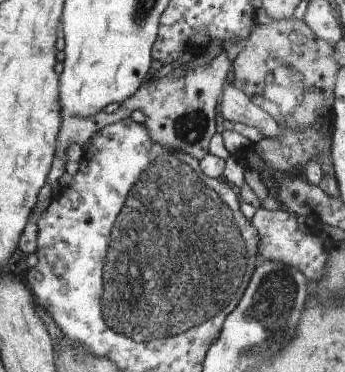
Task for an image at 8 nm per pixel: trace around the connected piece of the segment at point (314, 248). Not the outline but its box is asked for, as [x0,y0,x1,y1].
[251,207,329,282]

